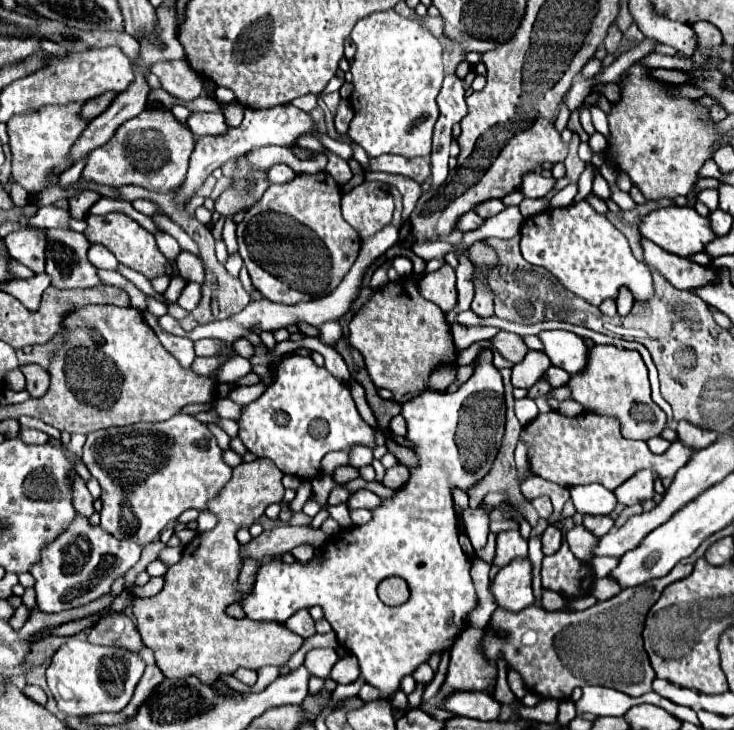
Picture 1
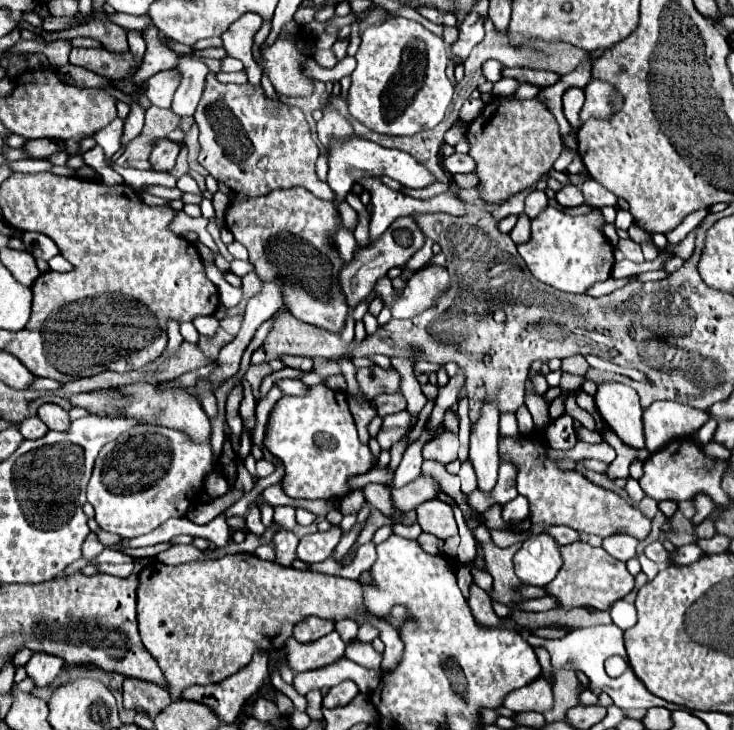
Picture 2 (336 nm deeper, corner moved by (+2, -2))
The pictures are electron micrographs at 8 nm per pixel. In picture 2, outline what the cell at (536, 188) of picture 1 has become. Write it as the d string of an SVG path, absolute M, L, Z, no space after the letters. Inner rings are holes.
M567 185L557 193L557 203L563 205L563 207L579 207L579 205L585 203L585 197L577 187Z

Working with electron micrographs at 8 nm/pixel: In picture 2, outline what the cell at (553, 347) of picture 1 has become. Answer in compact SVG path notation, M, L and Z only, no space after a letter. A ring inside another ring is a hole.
M621 383L599 385L595 403L601 417L609 423L609 427L625 445L633 449L645 447L643 409L639 405L637 393L631 387Z

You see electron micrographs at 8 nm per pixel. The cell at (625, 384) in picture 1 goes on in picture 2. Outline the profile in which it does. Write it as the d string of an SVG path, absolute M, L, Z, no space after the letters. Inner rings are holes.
M655 401L643 413L647 449L655 453L673 439L693 435L709 419L711 415L707 411L699 411L691 405L673 401Z

